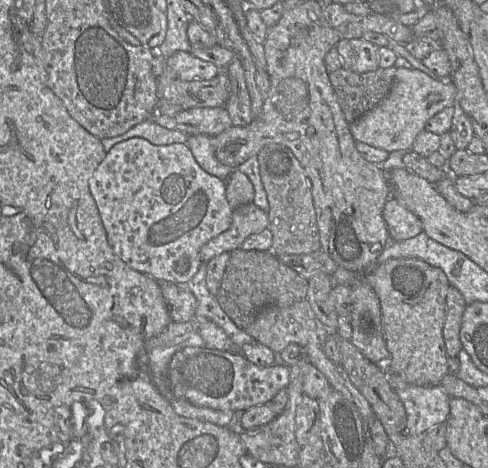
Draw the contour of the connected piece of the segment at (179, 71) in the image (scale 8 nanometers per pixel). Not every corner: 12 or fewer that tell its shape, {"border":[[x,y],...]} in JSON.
{"border":[[178,51],[165,59],[181,81],[211,80],[212,63]]}

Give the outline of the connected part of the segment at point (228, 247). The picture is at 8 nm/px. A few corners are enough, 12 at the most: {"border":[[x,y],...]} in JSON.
{"border":[[253,202],[233,210],[230,227],[202,246],[202,262],[239,249],[262,232],[268,213]]}

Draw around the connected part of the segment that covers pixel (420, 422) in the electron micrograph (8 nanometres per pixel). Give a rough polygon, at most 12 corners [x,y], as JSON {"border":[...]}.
{"border":[[440,385],[395,392],[407,415],[405,434],[446,422],[451,396]]}

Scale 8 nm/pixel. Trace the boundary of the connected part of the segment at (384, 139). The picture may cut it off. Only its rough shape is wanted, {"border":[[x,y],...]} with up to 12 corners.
{"border":[[397,68],[388,95],[349,124],[355,141],[411,151],[455,105],[450,80]]}

